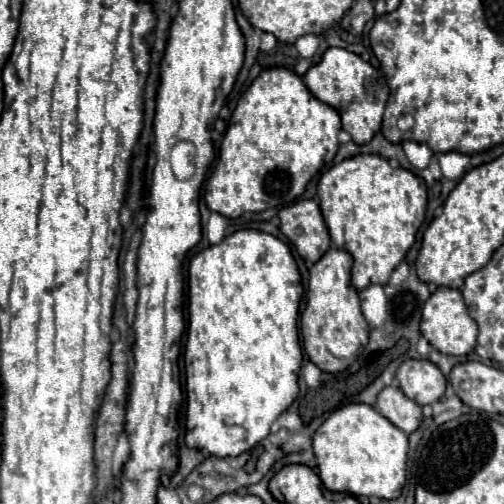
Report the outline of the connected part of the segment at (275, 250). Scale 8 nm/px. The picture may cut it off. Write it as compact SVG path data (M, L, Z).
M240 229L190 259L188 263L188 337L186 337L186 349L184 349L186 399L188 399L188 411L186 411L186 445L188 447L204 449L216 457L240 455L252 449L258 441L262 441L270 433L270 427L276 421L276 417L284 409L288 409L292 401L298 397L298 371L302 365L302 347L298 339L298 309L300 309L302 293L304 289L300 283L300 273L298 273L290 247L282 239L264 231Z

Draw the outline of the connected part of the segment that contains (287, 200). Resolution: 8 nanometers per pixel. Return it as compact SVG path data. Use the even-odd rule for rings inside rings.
M286 67L260 73L230 117L214 173L206 181L206 205L234 219L246 211L254 213L294 203L306 183L334 159L338 131L338 111L318 101L300 75Z

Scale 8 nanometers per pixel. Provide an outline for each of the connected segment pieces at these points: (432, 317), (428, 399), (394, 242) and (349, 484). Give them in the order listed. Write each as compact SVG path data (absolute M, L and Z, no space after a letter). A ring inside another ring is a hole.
M438 287L430 299L424 305L422 321L420 321L420 333L434 345L440 353L446 355L468 355L476 345L476 333L478 327L474 319L468 315L468 309L464 305L464 299L458 289L452 287Z
M406 359L396 371L396 379L404 395L418 405L432 405L446 391L446 377L428 359Z
M354 155L348 157L326 173L318 181L318 203L332 237L332 245L348 251L354 257L352 265L352 285L360 291L372 283L386 285L390 273L404 259L406 251L416 241L416 231L420 229L426 215L426 183L422 177L414 175L402 167L390 167L388 159L380 155Z
M348 403L336 411L330 413L330 417L318 427L318 431L314 433L314 455L316 455L316 463L318 463L318 475L324 483L326 489L330 491L338 491L338 493L350 493L354 497L358 495L376 495L376 497L384 497L384 499L396 499L400 497L402 485L406 481L406 459L408 459L408 435L404 431L398 431L398 427L394 427L394 423L390 423L384 415L378 415L378 411L368 405L368 403Z

